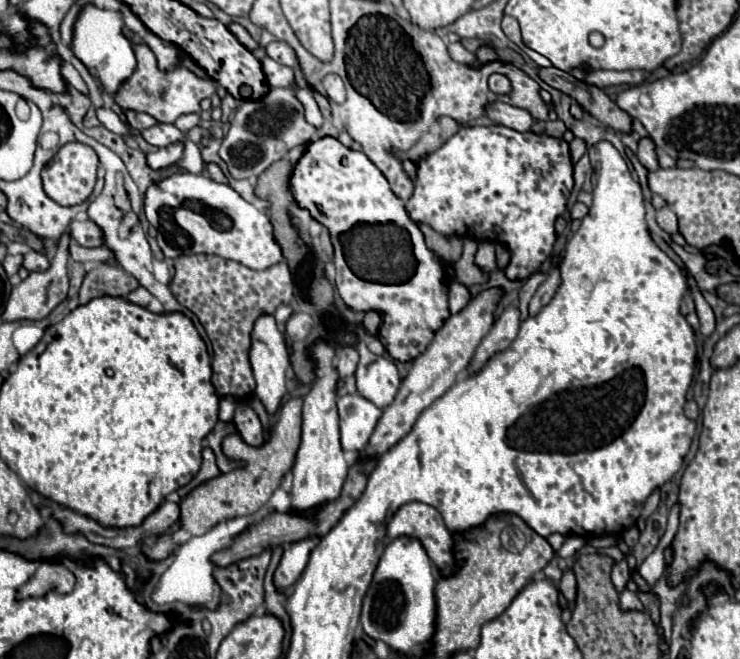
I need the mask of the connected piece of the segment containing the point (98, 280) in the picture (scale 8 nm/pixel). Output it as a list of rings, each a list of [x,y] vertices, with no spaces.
[[[99,263],[83,279],[83,285],[79,289],[79,303],[85,305],[87,301],[103,295],[127,297],[127,293],[137,289],[137,285],[137,279],[127,271],[117,269],[109,263]]]

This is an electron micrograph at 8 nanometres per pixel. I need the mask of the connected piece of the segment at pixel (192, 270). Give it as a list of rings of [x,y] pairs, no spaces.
[[[181,255],[173,259],[175,275],[171,291],[175,299],[193,311],[203,323],[213,345],[213,387],[219,397],[247,399],[255,391],[249,363],[251,331],[261,315],[273,315],[279,305],[291,305],[293,279],[285,261],[271,269],[253,271],[219,255]]]

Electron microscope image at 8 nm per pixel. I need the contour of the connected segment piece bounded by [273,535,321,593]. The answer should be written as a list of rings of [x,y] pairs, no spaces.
[[[313,535],[313,537],[305,537],[301,541],[283,545],[283,557],[281,557],[281,563],[279,563],[275,577],[273,577],[279,593],[285,593],[299,579],[299,575],[307,567],[311,551],[315,549],[315,545],[319,541],[321,541],[321,537]]]

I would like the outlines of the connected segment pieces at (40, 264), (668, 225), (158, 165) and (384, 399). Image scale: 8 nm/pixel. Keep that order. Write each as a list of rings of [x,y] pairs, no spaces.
[[[29,251],[25,255],[23,267],[27,271],[45,271],[45,269],[49,269],[49,259],[43,253],[39,253],[39,251]]]
[[[669,207],[659,209],[657,219],[659,219],[659,227],[661,227],[663,231],[667,231],[667,233],[677,233],[677,217],[675,217],[675,213],[673,213]]]
[[[173,143],[173,145],[161,147],[155,153],[147,153],[147,165],[159,171],[159,169],[175,165],[181,159],[181,155],[183,155],[183,143]]]
[[[358,338],[356,347],[360,356],[355,373],[357,391],[379,409],[385,409],[399,389],[399,371],[391,359],[373,355],[362,338]]]

